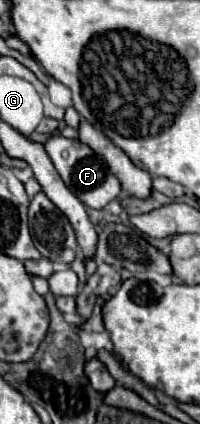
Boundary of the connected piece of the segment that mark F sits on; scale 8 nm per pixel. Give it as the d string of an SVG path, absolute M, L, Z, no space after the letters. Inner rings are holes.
M52 135L46 143L44 143L56 171L60 173L62 181L66 183L66 187L88 207L94 209L102 209L106 203L114 201L122 187L120 181L110 173L108 165L104 163L104 159L100 159L100 155L86 143L82 143L80 139L66 139L62 135Z

